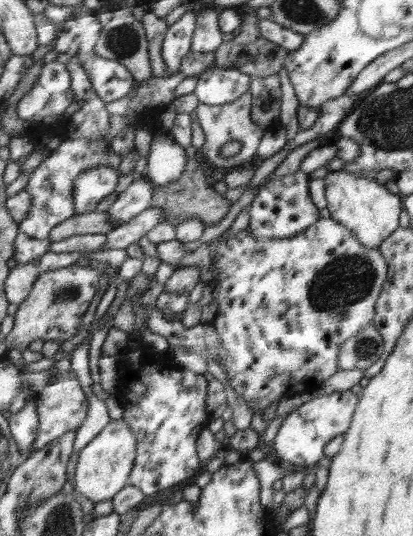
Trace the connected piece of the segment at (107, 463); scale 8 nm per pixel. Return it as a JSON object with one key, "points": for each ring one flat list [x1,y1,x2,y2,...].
{"points":[[110,420,101,432,86,444,80,451,72,479,74,490,98,503,111,500,128,484,133,463,136,457,136,436,123,420]]}

